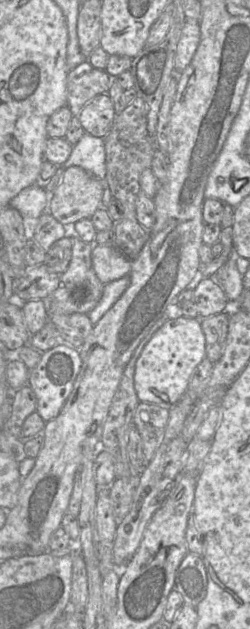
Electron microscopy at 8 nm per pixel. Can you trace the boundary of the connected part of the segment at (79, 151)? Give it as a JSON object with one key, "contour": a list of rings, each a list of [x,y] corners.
{"contour":[[[84,133],[73,146],[67,161],[61,165],[64,169],[79,166],[93,177],[105,182],[106,179],[106,150],[104,138]]]}

